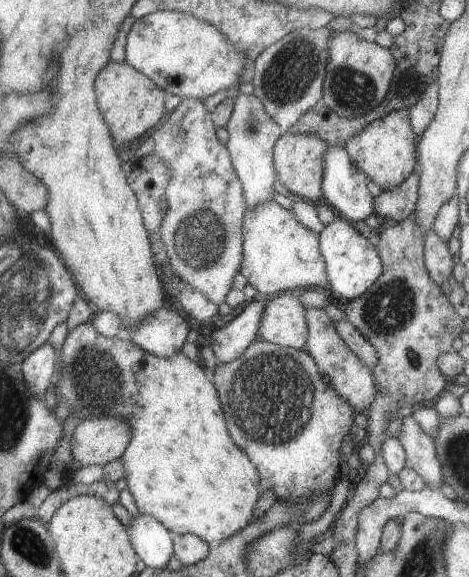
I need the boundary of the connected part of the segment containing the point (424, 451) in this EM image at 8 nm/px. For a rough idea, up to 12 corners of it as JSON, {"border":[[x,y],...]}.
{"border":[[410,416],[396,439],[405,467],[446,491],[432,438]]}

